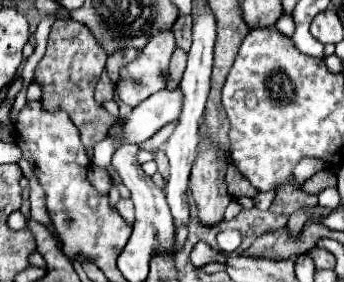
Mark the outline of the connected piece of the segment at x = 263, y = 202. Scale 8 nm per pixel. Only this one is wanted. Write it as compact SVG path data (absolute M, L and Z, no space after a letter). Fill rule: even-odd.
M278 184L278 186L274 186L274 188L270 188L268 192L260 192L260 194L254 198L254 206L256 206L258 210L268 210L268 208L270 208L270 204L274 202L274 198L276 198L278 188L280 188L280 184Z

